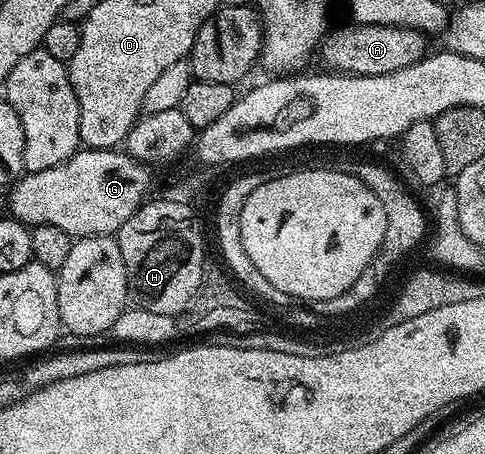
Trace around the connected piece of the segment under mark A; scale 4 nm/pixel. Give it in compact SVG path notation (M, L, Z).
M347 22L343 28L331 27L323 36L320 57L327 69L338 74L352 76L379 76L392 74L392 70L404 70L427 55L427 37L416 28L401 28L387 24L355 24Z

